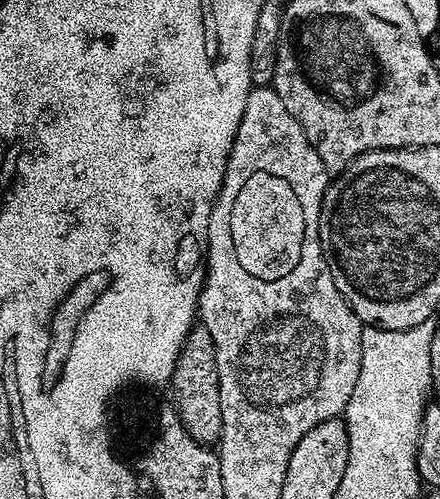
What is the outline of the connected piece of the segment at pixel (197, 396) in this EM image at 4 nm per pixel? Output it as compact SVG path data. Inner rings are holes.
M199 323L193 324L192 330L182 343L182 351L178 355L178 363L174 367L174 375L170 382L172 397L176 400L174 412L180 421L190 431L190 435L199 445L215 446L222 435L222 391L218 387L218 355L214 351L214 339L210 339L210 331Z

